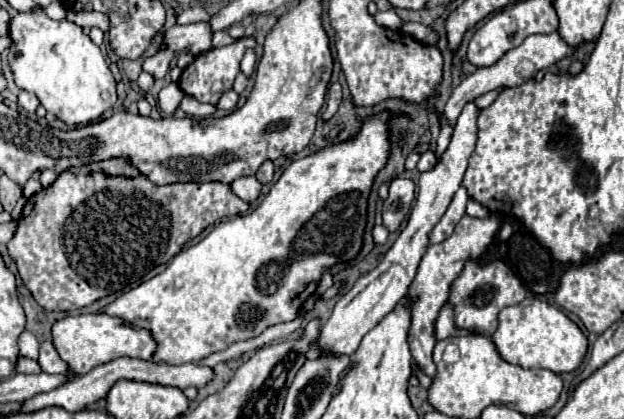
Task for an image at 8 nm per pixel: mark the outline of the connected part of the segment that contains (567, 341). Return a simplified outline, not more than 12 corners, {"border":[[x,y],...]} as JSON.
{"border":[[537,297],[499,313],[507,363],[575,371],[587,337]]}

